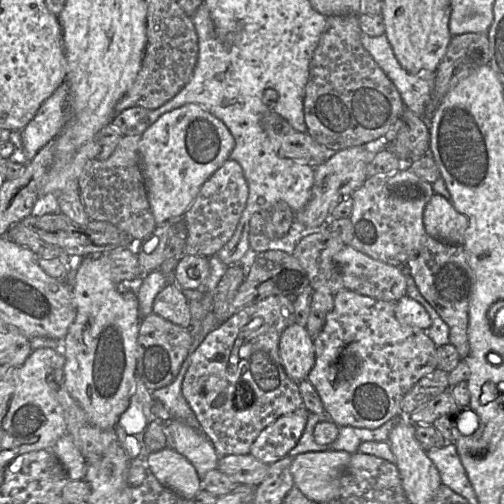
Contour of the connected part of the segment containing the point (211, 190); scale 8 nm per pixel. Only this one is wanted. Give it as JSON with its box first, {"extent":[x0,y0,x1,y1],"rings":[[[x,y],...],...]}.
{"extent":[183,159,248,257],"rings":[[[227,159],[201,186],[197,196],[183,215],[188,235],[185,253],[211,257],[232,237],[248,198],[248,183],[240,164]]]}

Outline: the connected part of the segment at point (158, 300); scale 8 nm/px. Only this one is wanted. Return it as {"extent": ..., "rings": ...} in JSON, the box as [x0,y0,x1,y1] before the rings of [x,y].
{"extent":[153,281,191,328],"rings":[[[169,281],[156,295],[153,313],[184,328],[191,325],[191,312],[187,297],[174,281]]]}

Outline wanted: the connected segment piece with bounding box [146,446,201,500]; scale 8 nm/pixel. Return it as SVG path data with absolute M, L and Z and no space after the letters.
M168 446L150 452L146 467L165 487L173 490L185 500L194 498L201 488L200 478L187 458Z

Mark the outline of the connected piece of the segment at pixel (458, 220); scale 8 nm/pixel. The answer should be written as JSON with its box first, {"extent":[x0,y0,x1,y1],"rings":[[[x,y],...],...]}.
{"extent":[423,194,464,243],"rings":[[[433,194],[423,213],[426,233],[446,243],[464,243],[464,219],[452,202],[439,194]]]}

